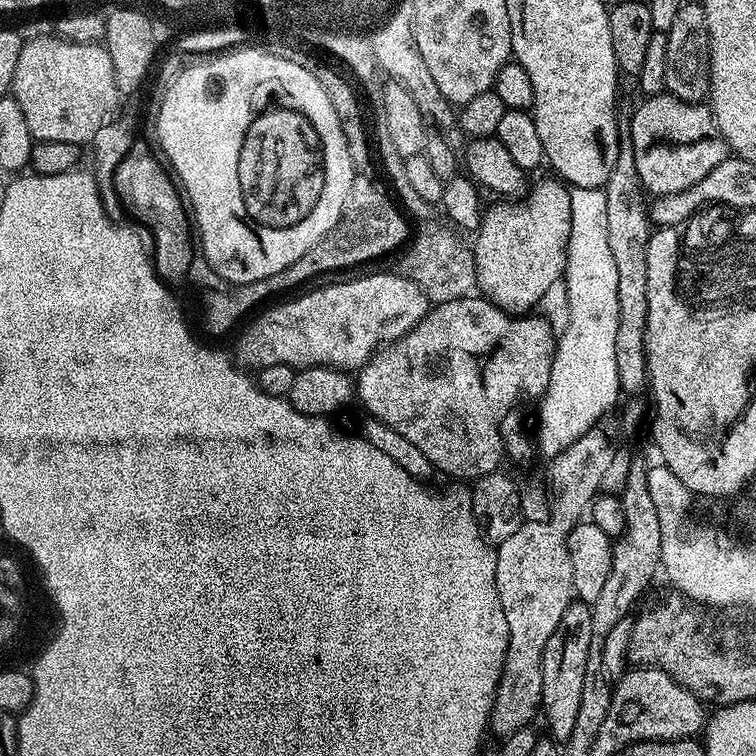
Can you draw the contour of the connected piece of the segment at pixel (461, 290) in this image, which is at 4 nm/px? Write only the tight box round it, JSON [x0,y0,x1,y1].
[382,146,476,305]

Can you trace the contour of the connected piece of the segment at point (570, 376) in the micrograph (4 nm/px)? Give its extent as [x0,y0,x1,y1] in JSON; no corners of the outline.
[538,188,622,458]

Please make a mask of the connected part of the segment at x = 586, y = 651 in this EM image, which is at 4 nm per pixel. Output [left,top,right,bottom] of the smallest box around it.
[542,602,592,742]

